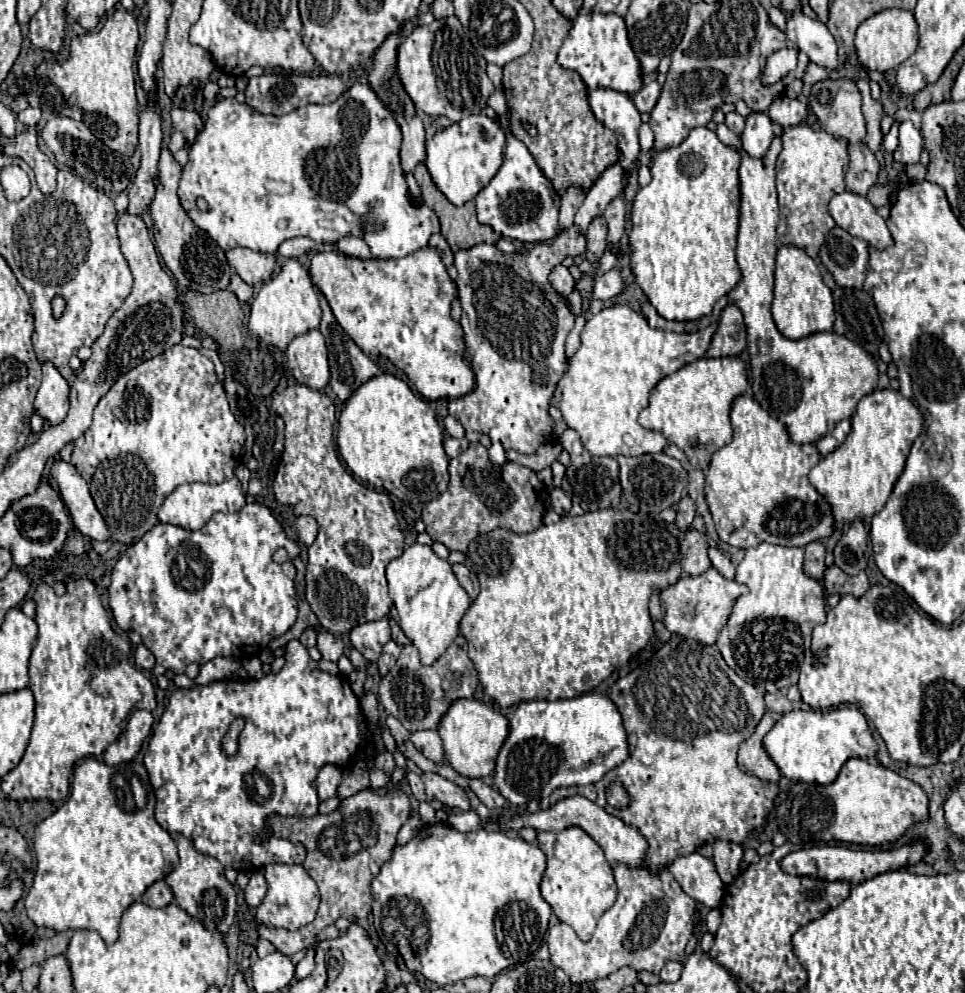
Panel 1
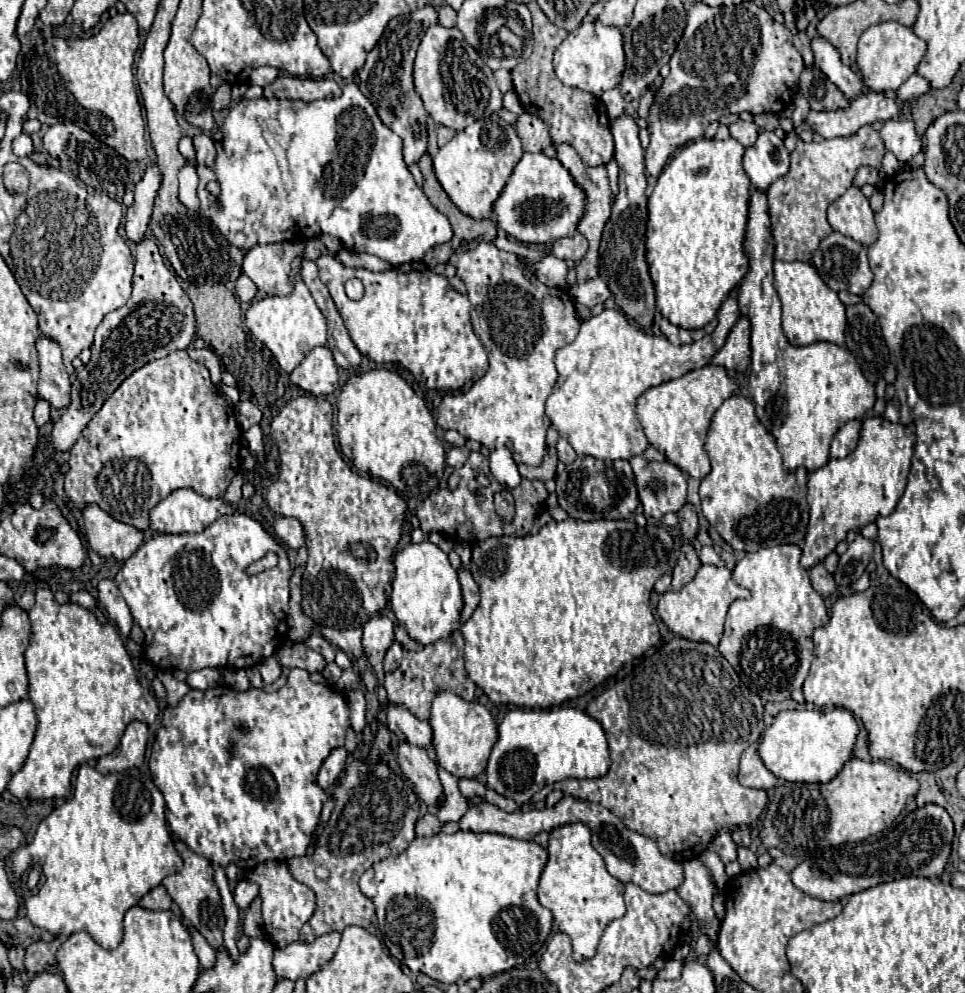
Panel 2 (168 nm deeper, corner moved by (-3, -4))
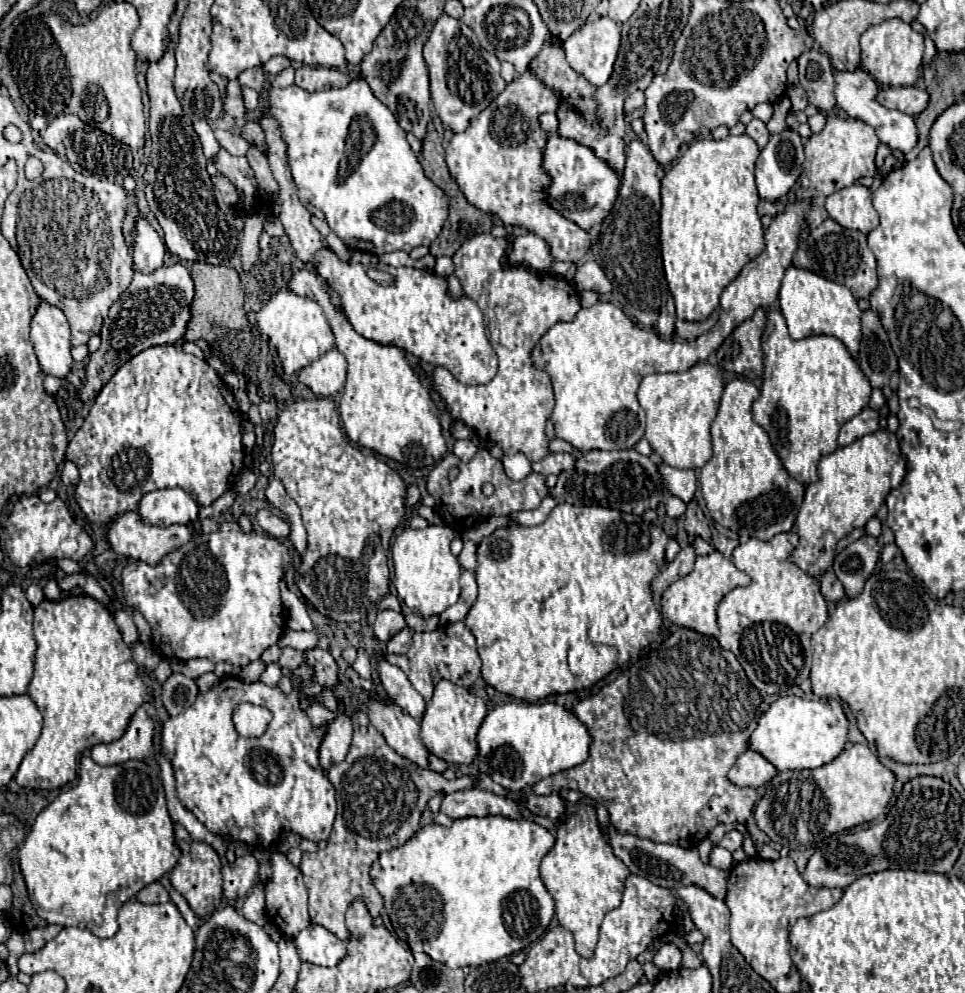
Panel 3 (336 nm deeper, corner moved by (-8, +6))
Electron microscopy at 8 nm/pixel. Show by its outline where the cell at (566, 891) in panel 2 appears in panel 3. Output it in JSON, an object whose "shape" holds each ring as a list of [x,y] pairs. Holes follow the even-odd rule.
{"shape":[[[592,805],[580,807],[580,811],[556,831],[556,843],[542,859],[540,877],[556,901],[558,923],[576,939],[578,955],[586,959],[594,955],[602,919],[610,909],[616,909],[622,903],[624,881],[628,875],[630,869],[612,853],[610,843],[604,839]]]}

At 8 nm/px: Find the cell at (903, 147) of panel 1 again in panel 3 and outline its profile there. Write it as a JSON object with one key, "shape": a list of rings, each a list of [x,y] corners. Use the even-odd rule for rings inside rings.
{"shape":[[[856,69],[852,73],[848,73],[848,71],[836,71],[834,77],[836,77],[836,91],[834,93],[836,93],[838,107],[844,109],[848,113],[848,117],[858,119],[858,121],[864,121],[866,125],[870,125],[876,131],[878,139],[882,143],[886,143],[888,147],[892,147],[892,149],[898,149],[902,153],[910,153],[914,149],[914,145],[918,141],[914,117],[910,117],[906,113],[898,113],[898,111],[892,111],[892,109],[882,107],[876,101],[878,85],[876,85],[876,81],[864,69]]]}

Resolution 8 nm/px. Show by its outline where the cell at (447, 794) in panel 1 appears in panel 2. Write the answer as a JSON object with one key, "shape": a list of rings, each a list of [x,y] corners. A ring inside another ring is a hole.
{"shape":[[[401,743],[397,747],[397,763],[405,777],[413,783],[423,803],[425,805],[437,803],[437,799],[443,795],[443,787],[437,777],[437,765],[427,755],[427,751],[413,747],[409,743]]]}

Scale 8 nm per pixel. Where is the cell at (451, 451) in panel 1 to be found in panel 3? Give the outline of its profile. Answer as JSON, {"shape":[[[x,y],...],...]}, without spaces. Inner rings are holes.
{"shape":[[[462,439],[462,441],[456,441],[454,445],[454,455],[460,459],[460,461],[470,461],[474,455],[476,455],[478,447],[470,441],[470,439]]]}

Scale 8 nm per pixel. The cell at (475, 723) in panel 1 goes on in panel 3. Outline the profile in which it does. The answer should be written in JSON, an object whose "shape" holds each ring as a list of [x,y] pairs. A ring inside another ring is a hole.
{"shape":[[[442,679],[436,683],[432,699],[426,703],[426,711],[420,721],[420,741],[426,745],[430,753],[444,759],[446,763],[470,765],[478,755],[476,733],[484,717],[486,717],[486,705],[478,695]]]}

